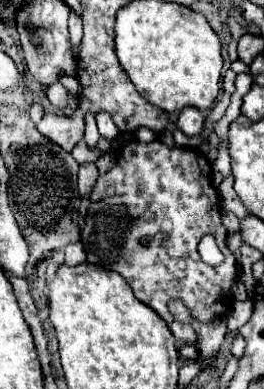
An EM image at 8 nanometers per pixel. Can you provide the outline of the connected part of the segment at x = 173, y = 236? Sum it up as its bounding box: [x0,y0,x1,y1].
[81,139,237,345]

